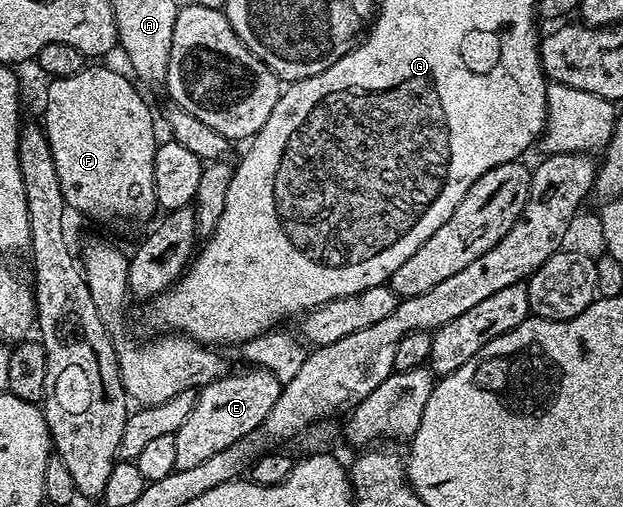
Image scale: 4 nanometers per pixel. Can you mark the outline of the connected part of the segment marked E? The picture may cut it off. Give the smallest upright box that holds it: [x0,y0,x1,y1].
[174,366,281,471]

